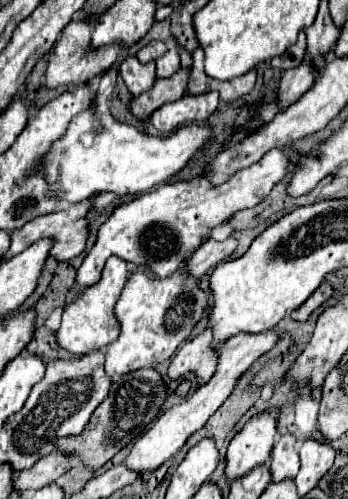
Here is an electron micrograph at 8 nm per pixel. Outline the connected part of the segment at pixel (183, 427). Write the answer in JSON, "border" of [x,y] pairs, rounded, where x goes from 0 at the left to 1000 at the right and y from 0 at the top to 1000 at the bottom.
{"border":[[[776,659],[776,663],[759,663],[759,667],[684,667],[684,671],[661,675],[638,691],[638,699],[632,699],[632,723],[626,723],[615,756],[592,772],[580,772],[575,780],[563,780],[563,788],[552,796],[540,796],[534,804],[523,804],[517,812],[506,812],[494,820],[477,820],[448,840],[448,848],[437,848],[437,856],[385,888],[374,912],[362,920],[362,936],[414,948],[414,944],[437,944],[437,940],[460,936],[477,920],[489,920],[534,888],[534,880],[557,864],[569,864],[575,856],[586,856],[592,844],[621,828],[621,820],[649,804],[649,796],[667,788],[684,756],[747,711],[759,711],[764,703],[776,703],[810,675],[816,675],[816,663],[799,663],[799,659]]]}

